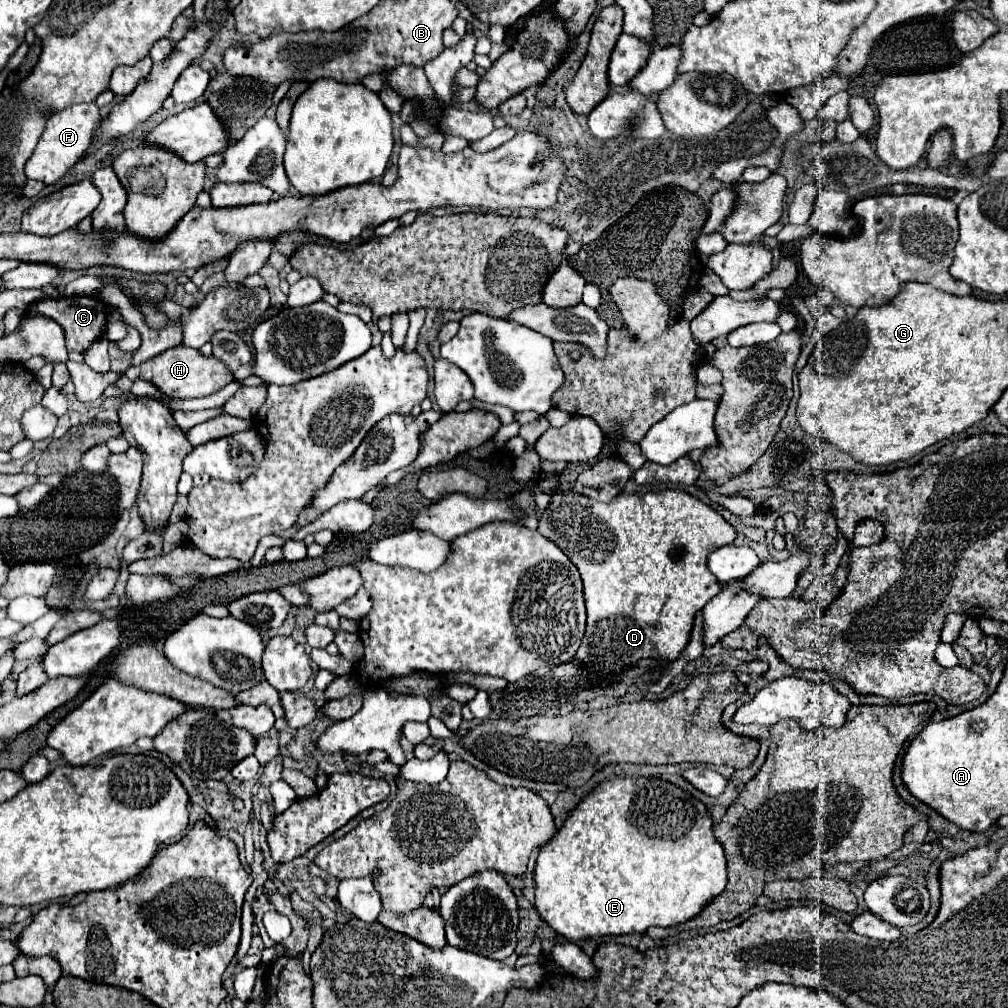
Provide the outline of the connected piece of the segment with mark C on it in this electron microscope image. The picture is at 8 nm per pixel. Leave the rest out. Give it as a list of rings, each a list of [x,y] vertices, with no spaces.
[[[74,295],[74,297],[58,297],[58,299],[40,299],[28,307],[28,317],[44,315],[54,319],[62,329],[66,337],[66,349],[86,353],[94,341],[98,341],[104,335],[106,323],[108,323],[108,305],[100,301],[96,295]]]

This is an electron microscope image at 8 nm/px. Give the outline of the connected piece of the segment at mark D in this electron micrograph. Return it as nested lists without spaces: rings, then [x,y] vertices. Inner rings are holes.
[[[560,489],[552,495],[552,501],[548,505],[548,509],[544,511],[542,519],[540,519],[540,527],[538,531],[548,537],[550,541],[554,541],[562,553],[568,555],[568,559],[578,567],[582,583],[584,583],[584,599],[586,599],[586,609],[588,609],[588,625],[586,625],[586,633],[582,637],[582,645],[576,651],[576,655],[572,657],[574,661],[584,665],[584,673],[588,675],[598,675],[600,679],[604,679],[606,675],[618,673],[618,669],[628,669],[630,665],[636,665],[640,659],[678,659],[678,655],[682,653],[682,649],[686,649],[688,641],[690,641],[690,629],[694,625],[694,617],[696,613],[714,597],[722,591],[722,585],[718,583],[718,579],[710,573],[708,569],[708,555],[724,545],[730,545],[736,539],[736,529],[714,509],[710,509],[706,503],[702,503],[700,499],[688,495],[686,491],[660,491],[660,493],[644,493],[644,495],[636,495],[636,493],[620,493],[618,497],[614,497],[614,501],[610,503],[602,503],[602,501],[594,501],[594,499],[586,499],[582,495],[578,495],[572,489]]]

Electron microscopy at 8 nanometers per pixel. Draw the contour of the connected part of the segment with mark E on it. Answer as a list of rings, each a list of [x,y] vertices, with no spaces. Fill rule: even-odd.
[[[620,775],[600,783],[570,813],[554,839],[540,849],[534,907],[544,923],[570,941],[646,933],[648,927],[676,927],[696,917],[726,887],[724,849],[712,833],[708,809],[668,781]]]

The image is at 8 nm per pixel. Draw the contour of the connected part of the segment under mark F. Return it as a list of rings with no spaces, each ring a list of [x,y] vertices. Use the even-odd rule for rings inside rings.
[[[96,103],[70,105],[70,109],[50,115],[38,147],[30,157],[30,161],[26,163],[28,179],[38,179],[38,181],[44,181],[46,185],[56,183],[68,169],[72,169],[80,159],[84,159],[86,151],[92,147],[92,139],[100,123],[102,123],[102,115]]]

